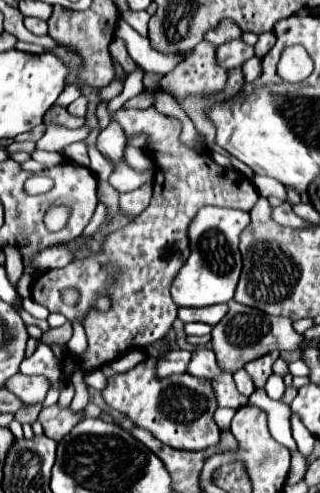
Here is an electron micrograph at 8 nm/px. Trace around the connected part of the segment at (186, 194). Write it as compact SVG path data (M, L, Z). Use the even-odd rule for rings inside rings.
M155 107L119 109L113 117L123 127L127 139L145 135L149 141L147 153L151 153L155 163L153 199L133 223L107 237L99 255L47 271L31 285L31 297L39 305L53 313L65 315L69 321L75 321L77 317L83 319L89 349L81 357L71 353L65 355L67 375L77 369L91 371L103 367L135 347L161 341L177 317L183 323L201 321L207 325L217 325L229 309L225 303L177 311L177 305L169 293L177 269L181 269L185 257L189 257L189 225L193 215L197 215L197 211L205 205L251 211L259 201L259 193L249 179L231 167L215 163L207 151L199 151L181 141L181 121L177 117L163 115ZM69 287L81 293L81 301L77 301L77 305L65 305L65 301L61 301L61 289ZM99 295L109 295L113 301L113 307L107 313L93 309L93 303Z

